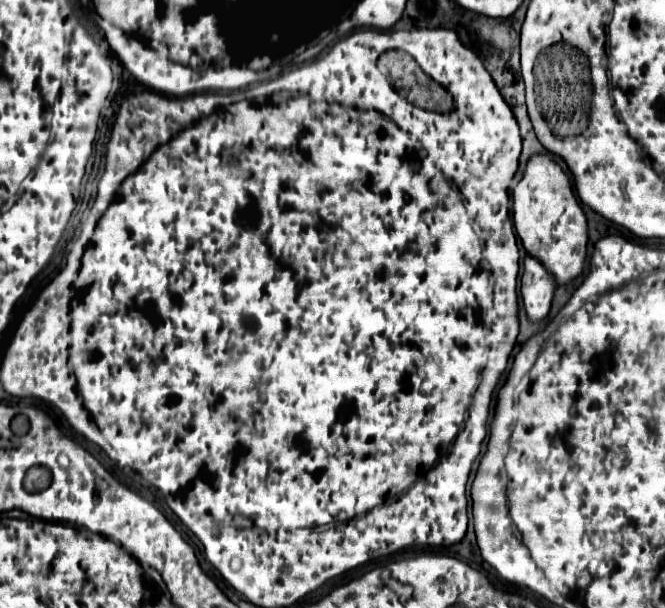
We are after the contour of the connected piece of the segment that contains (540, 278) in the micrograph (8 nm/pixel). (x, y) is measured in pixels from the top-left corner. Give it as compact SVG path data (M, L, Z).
M526 254L520 292L530 320L542 320L548 316L554 290L556 290L554 276L544 268L544 264L540 264L540 260Z

